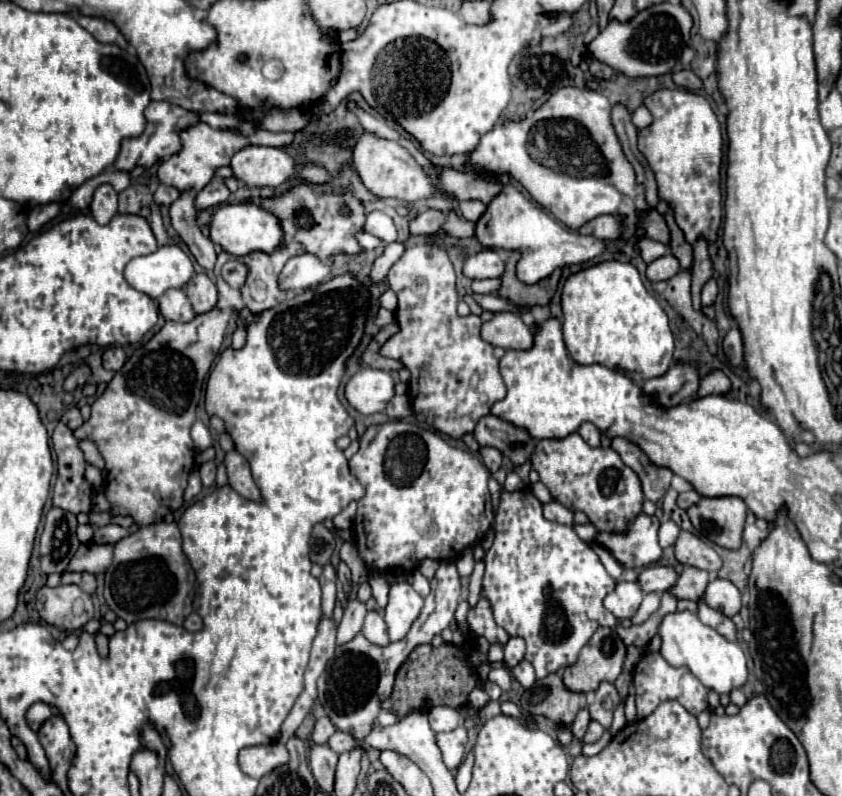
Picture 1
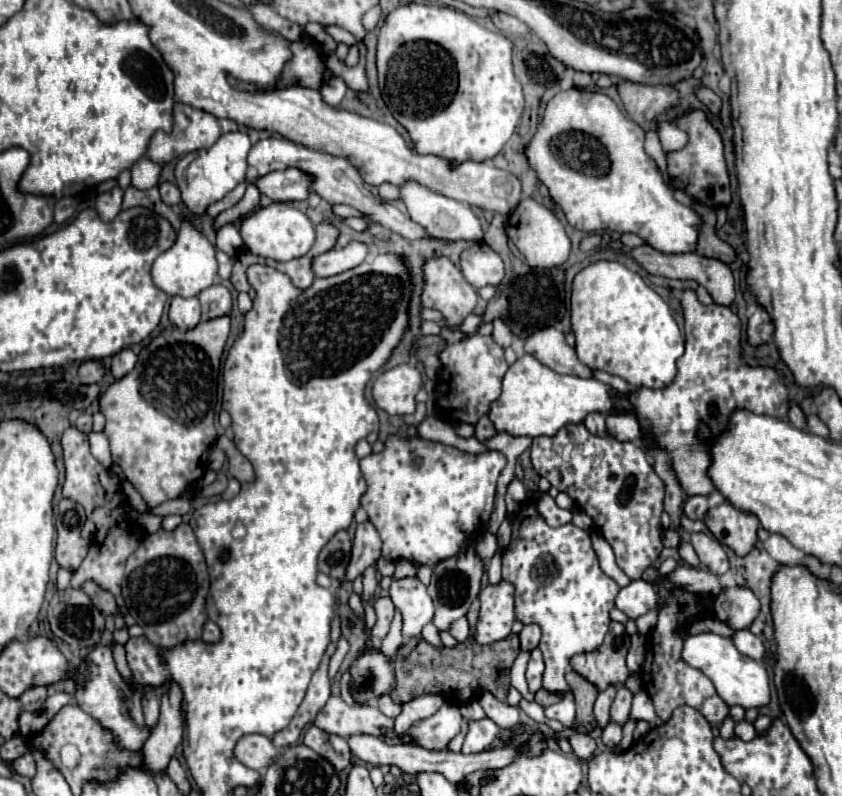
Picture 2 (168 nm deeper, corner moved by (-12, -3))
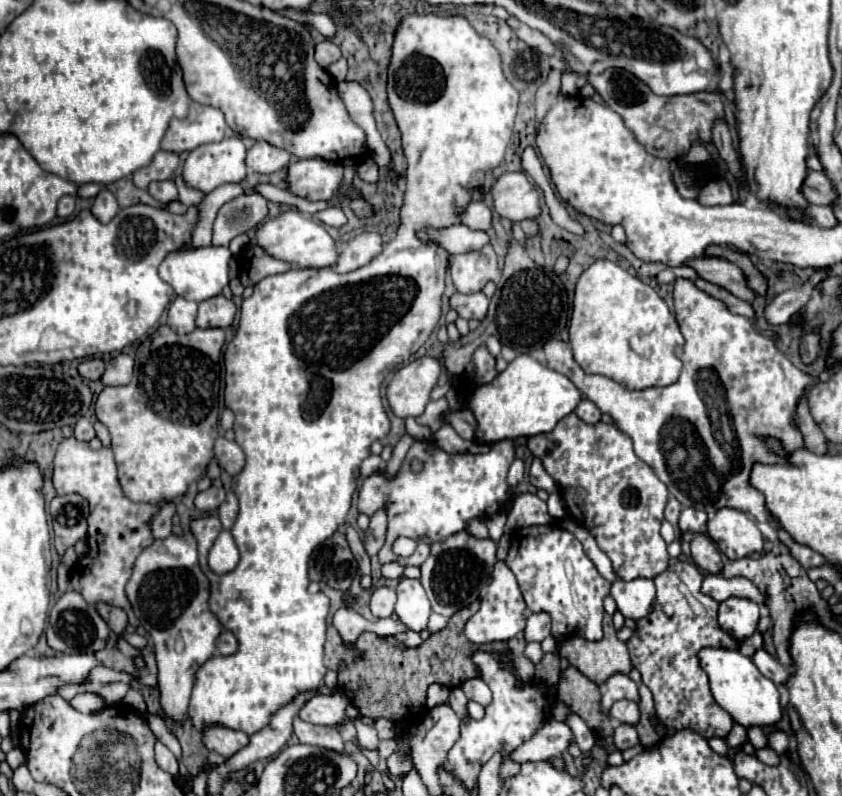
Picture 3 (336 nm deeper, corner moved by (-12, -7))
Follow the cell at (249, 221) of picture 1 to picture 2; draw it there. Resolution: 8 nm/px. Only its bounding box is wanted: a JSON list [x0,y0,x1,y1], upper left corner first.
[239,202,315,260]

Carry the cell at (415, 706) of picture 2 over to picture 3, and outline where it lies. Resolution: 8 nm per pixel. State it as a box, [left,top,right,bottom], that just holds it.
[427,684,449,708]

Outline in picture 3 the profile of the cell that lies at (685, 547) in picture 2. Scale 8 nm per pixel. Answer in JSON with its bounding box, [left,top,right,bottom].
[665,498,681,540]

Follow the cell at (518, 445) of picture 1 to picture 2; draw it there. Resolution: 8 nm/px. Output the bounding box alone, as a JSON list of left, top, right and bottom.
[475,416,497,442]

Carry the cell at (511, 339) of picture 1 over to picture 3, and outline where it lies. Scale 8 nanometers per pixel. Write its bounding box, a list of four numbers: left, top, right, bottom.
[543,280,825,568]

